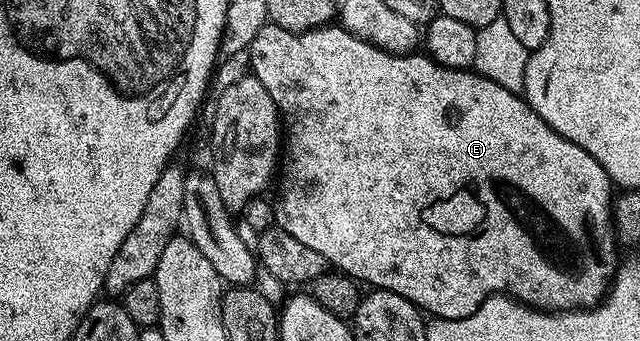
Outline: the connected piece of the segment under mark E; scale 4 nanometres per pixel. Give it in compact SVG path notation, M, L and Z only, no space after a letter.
M331 24L318 30L307 30L303 34L289 32L280 26L265 25L261 28L261 32L257 32L257 40L253 40L249 51L250 58L250 73L254 74L257 80L261 80L261 84L265 84L265 92L269 92L269 96L273 96L273 104L279 110L281 126L285 131L285 141L281 146L281 177L278 179L278 182L280 181L279 199L274 199L273 202L275 207L275 226L280 230L289 232L289 236L294 236L295 239L301 240L301 244L313 248L313 252L317 252L327 261L328 267L334 268L338 273L345 274L349 278L354 278L360 284L368 282L368 287L376 290L388 290L397 296L405 296L405 300L409 300L415 306L418 306L420 311L426 312L428 315L431 313L431 316L435 318L464 318L473 312L477 312L477 308L481 308L481 304L485 299L497 294L506 294L514 298L516 302L522 302L525 306L548 312L590 308L599 305L603 301L609 289L609 280L616 277L617 265L615 266L615 261L619 258L618 252L615 251L617 235L613 217L613 193L611 194L613 183L611 177L605 172L605 168L601 168L601 164L597 164L597 160L593 160L593 156L589 156L589 152L585 152L585 148L577 148L577 144L565 140L556 130L549 128L549 124L545 124L545 120L541 120L537 116L537 112L527 102L526 97L509 92L509 88L501 88L501 84L493 84L493 80L476 74L474 69L454 70L453 68L439 66L423 52L390 54L384 50L378 50L373 44L353 37L348 30L344 30L338 24Z

